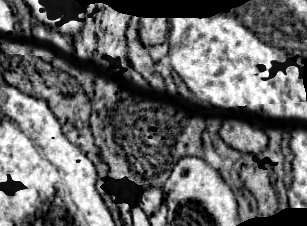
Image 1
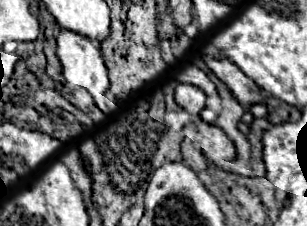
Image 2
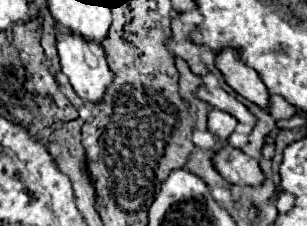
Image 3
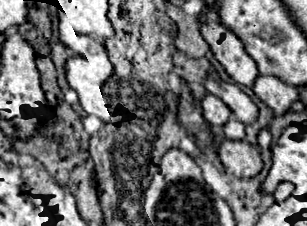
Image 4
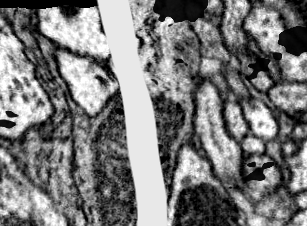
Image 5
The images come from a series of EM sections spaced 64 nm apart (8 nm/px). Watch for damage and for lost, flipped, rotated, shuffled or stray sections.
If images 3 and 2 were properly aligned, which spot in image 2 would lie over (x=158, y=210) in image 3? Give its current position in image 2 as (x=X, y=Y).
(x=152, y=197)

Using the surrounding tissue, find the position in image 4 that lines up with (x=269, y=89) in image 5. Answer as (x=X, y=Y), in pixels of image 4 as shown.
(x=251, y=77)

